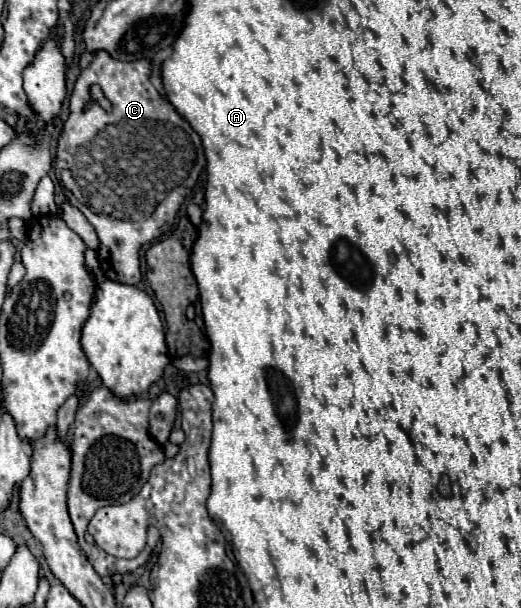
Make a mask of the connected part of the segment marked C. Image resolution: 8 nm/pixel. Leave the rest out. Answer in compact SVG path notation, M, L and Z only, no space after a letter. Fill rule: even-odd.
M97 52L93 62L79 74L77 82L75 82L75 88L73 88L73 94L71 94L71 106L69 106L69 118L65 120L61 132L59 132L59 140L57 140L57 156L55 156L55 174L57 174L57 180L61 182L63 190L69 194L71 198L71 204L77 206L85 216L87 220L93 224L97 236L99 236L99 248L97 248L97 258L99 258L99 264L101 264L101 270L105 272L107 278L115 280L115 282L123 282L123 284L137 284L141 280L141 270L139 270L139 248L155 238L159 238L161 234L165 234L173 222L175 222L175 216L177 216L177 210L179 206L183 204L187 192L195 186L201 170L205 168L205 156L203 156L203 148L201 148L201 138L197 138L197 132L177 114L177 110L167 102L163 100L163 96L153 88L153 84L149 82L149 68L151 64L147 60L135 60L135 62L121 62L121 60L113 60L107 52ZM91 84L99 84L101 90L105 92L105 96L109 98L109 102L113 104L113 112L107 114L101 106L97 104L91 104L89 110L85 110L87 102L89 102L89 86Z

